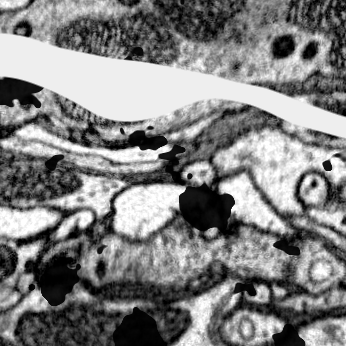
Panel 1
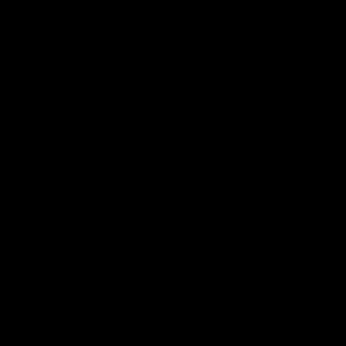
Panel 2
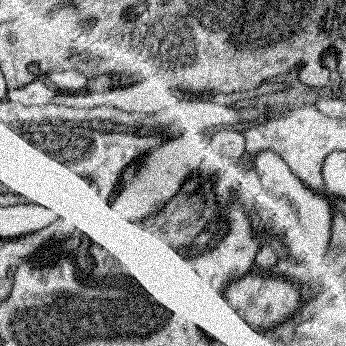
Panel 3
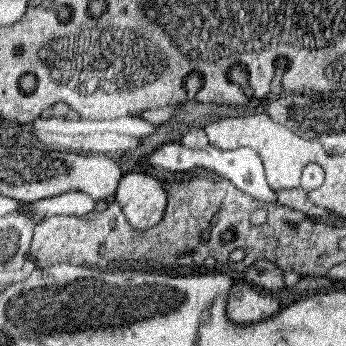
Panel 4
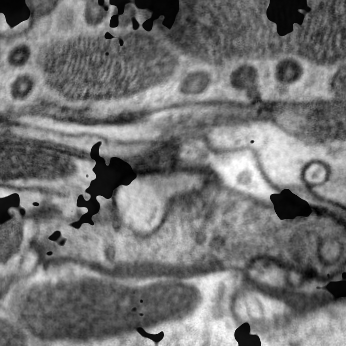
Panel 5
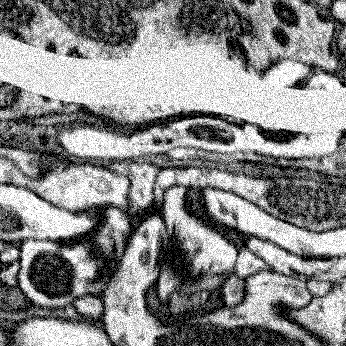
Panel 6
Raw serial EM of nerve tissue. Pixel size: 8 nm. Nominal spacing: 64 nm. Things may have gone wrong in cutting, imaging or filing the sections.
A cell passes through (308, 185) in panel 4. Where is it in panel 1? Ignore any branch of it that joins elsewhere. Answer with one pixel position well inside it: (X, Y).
(313, 190)

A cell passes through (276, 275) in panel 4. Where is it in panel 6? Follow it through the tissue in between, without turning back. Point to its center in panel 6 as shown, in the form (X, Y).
(92, 308)

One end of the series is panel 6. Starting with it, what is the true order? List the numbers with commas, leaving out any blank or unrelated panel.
6, 3, 1, 5, 4

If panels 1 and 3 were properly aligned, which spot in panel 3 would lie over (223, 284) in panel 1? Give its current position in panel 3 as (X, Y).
(238, 239)

